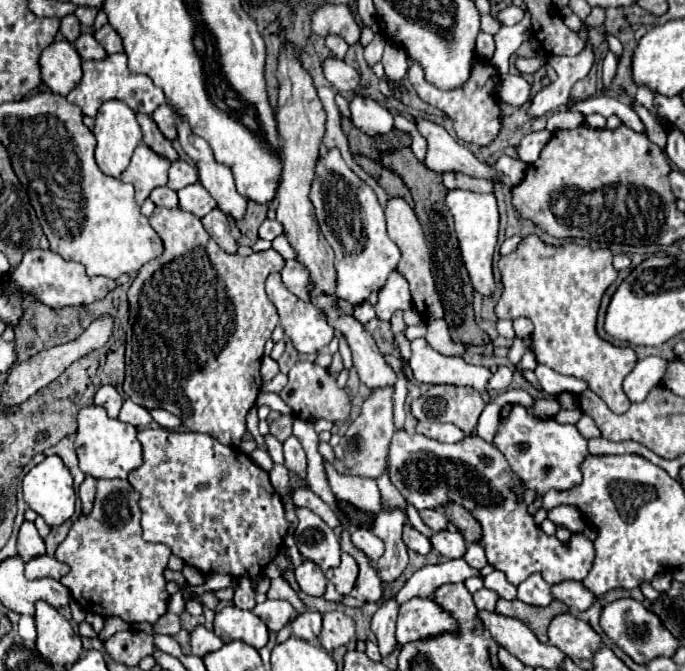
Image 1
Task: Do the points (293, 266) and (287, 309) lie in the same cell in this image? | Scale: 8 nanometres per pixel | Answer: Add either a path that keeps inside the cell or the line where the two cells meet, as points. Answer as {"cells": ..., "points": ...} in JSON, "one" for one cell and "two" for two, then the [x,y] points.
{"cells":"two","points":[[280,272],[284,285],[292,293],[294,293],[296,297],[299,297],[304,301],[311,301]]}

